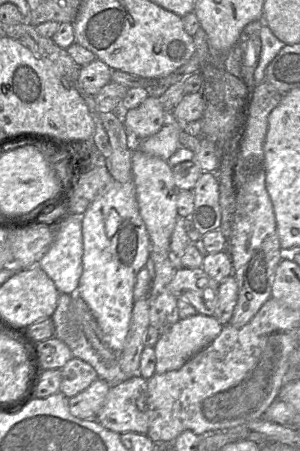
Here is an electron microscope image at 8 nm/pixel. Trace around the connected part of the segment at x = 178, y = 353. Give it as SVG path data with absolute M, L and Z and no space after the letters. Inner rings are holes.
M200 314L176 322L160 335L154 346L155 373L180 369L191 357L207 347L220 334L222 327L214 316Z

